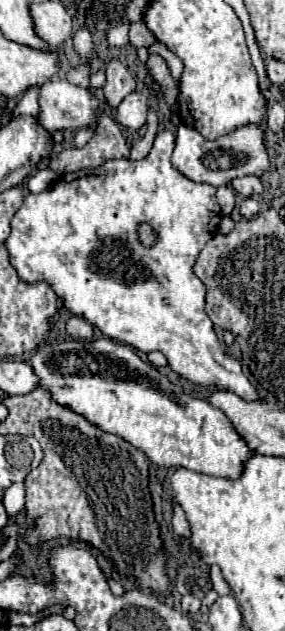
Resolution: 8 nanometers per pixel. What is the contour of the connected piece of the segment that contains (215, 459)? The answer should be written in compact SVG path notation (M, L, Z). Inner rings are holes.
M67 337L65 343L43 341L43 345L39 345L31 357L31 367L35 369L37 377L41 377L41 385L51 389L51 395L57 403L69 405L75 413L83 415L103 431L115 433L131 445L139 447L157 467L185 467L203 475L239 479L245 463L253 453L249 443L237 433L221 409L213 407L209 401L183 393L179 385L173 385L151 363L141 361L127 345L113 343L111 339L75 341Z

